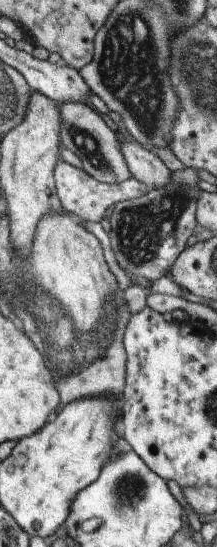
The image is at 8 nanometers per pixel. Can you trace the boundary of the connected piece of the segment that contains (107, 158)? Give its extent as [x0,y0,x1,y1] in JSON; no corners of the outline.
[59,103,132,184]

